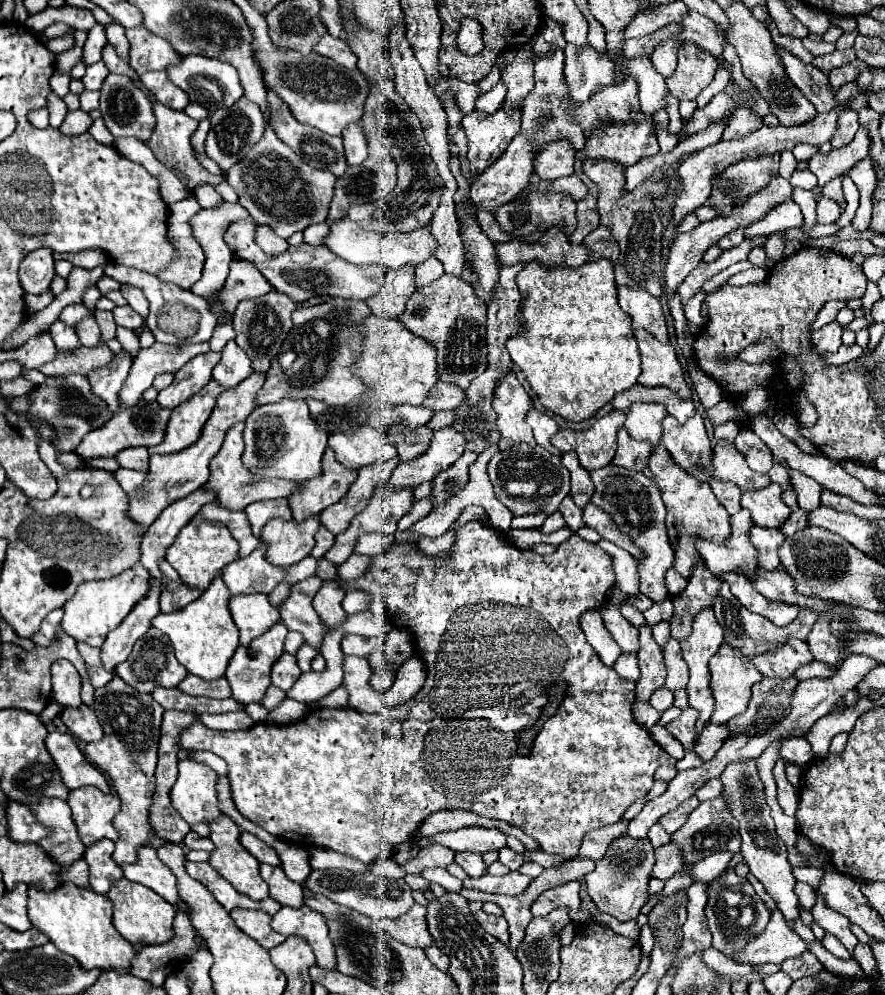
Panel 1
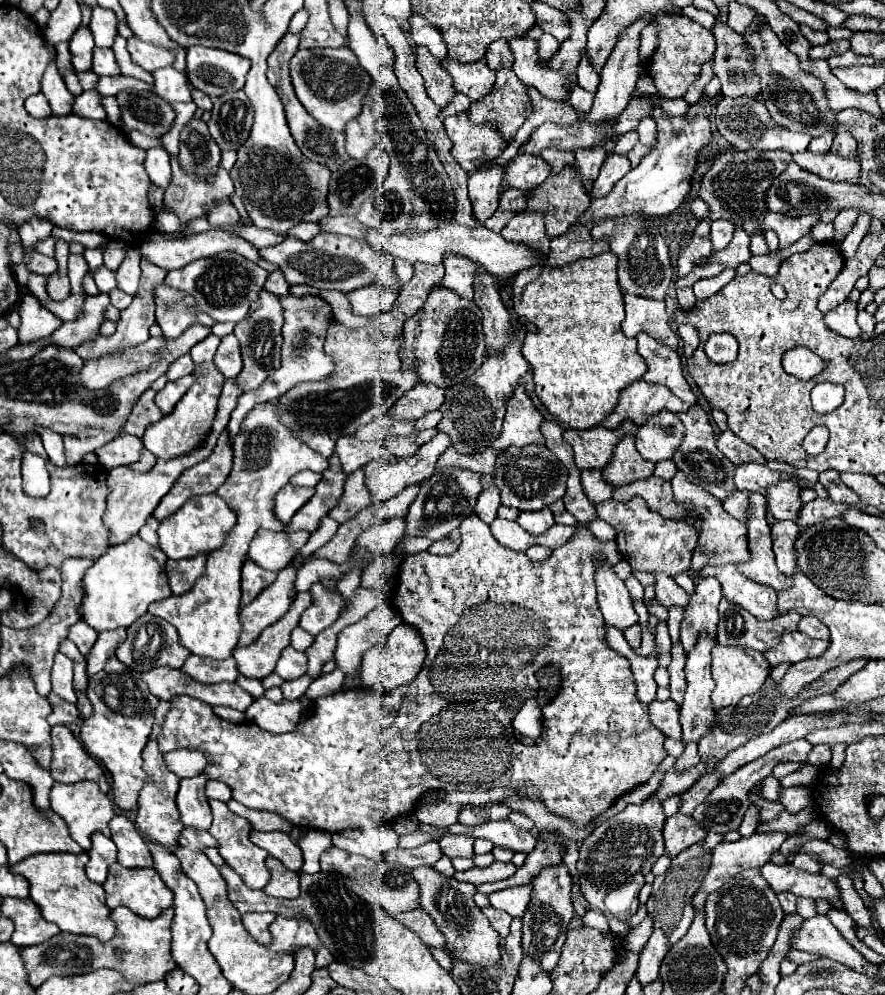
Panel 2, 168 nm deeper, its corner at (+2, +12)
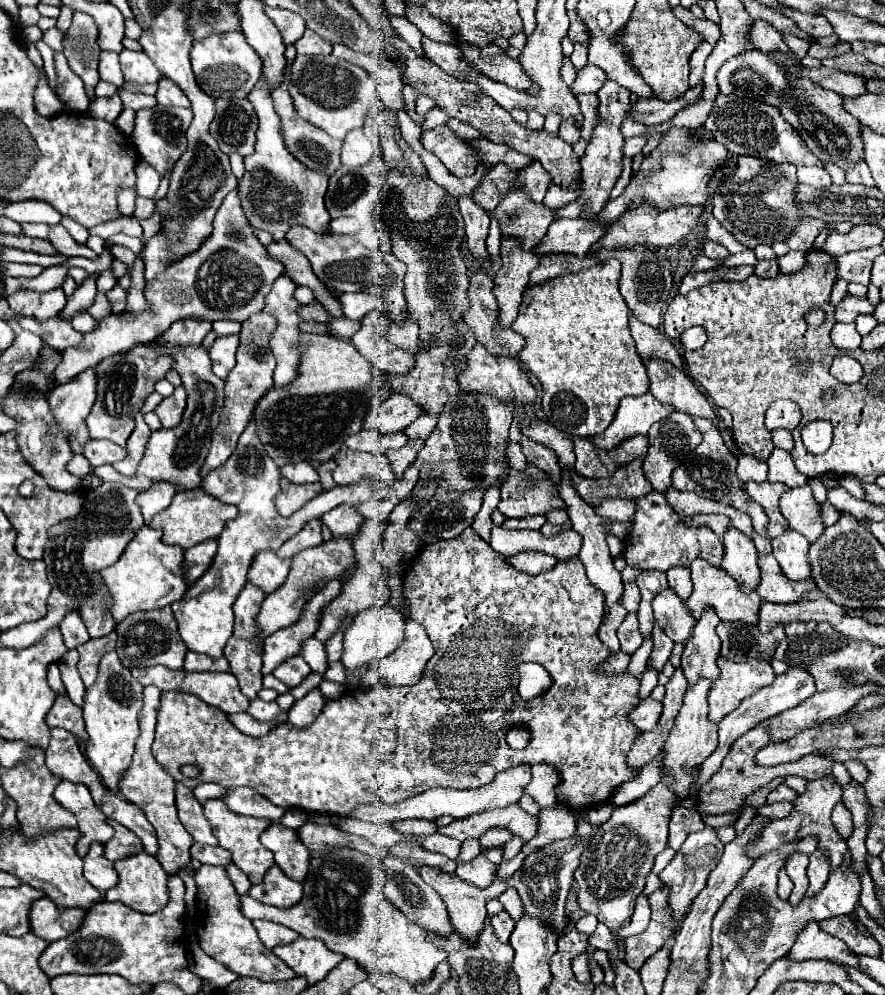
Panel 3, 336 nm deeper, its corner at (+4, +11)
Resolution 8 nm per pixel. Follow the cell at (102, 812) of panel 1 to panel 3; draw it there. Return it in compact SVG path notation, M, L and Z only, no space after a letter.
M61 781L55 789L55 799L65 809L75 813L75 817L77 817L77 827L81 831L81 839L75 845L75 849L77 849L79 857L85 857L85 853L89 851L89 845L93 841L107 843L113 837L113 827L109 827L105 823L105 815L93 803L91 793L85 785Z

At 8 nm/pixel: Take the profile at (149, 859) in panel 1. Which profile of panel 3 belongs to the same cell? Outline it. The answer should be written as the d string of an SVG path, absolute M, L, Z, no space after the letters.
M107 819L107 823L115 829L115 835L105 843L105 857L109 861L117 861L117 859L123 859L131 853L143 851L141 839L133 831L129 831L127 827L115 823L113 819Z

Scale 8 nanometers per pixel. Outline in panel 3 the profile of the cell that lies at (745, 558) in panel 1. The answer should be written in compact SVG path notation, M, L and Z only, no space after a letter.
M759 555L759 567L761 567L761 583L757 587L757 593L771 603L799 603L803 601L805 593L817 589L811 579L791 583L777 565L777 559L773 555Z

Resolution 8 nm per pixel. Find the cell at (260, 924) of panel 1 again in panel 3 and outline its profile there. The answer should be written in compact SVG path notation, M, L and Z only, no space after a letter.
M253 921L257 933L259 933L259 939L263 941L263 945L267 949L273 949L277 945L287 945L291 941L295 941L299 937L297 931L291 931L283 925L275 925L271 921Z

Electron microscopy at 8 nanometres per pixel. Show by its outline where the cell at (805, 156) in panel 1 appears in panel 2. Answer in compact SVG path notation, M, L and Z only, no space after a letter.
M741 96L741 98L721 98L715 108L715 124L719 134L737 150L787 150L787 152L803 152L807 150L809 142L813 140L811 134L795 132L779 126L765 104L755 102L753 98Z

